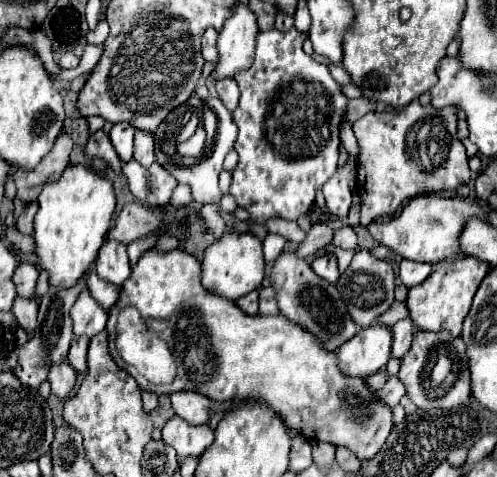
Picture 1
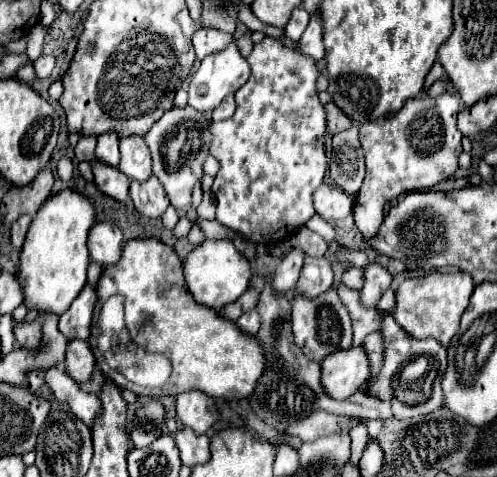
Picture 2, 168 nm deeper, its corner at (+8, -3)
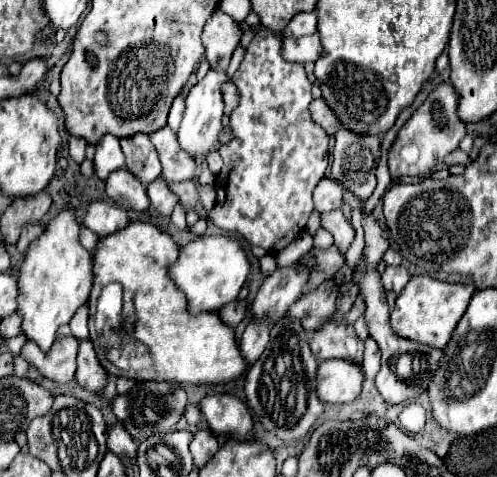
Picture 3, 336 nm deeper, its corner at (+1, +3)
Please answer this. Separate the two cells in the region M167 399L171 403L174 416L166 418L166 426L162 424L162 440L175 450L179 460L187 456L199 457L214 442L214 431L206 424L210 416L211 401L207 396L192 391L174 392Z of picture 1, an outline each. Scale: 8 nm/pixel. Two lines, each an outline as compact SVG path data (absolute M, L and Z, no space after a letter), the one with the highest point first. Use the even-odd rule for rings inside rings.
M179 391L167 396L175 415L188 424L204 425L210 416L211 401L207 396L192 391Z
M174 414L162 424L161 438L175 450L179 460L187 456L199 457L214 442L214 431L207 424L193 425Z

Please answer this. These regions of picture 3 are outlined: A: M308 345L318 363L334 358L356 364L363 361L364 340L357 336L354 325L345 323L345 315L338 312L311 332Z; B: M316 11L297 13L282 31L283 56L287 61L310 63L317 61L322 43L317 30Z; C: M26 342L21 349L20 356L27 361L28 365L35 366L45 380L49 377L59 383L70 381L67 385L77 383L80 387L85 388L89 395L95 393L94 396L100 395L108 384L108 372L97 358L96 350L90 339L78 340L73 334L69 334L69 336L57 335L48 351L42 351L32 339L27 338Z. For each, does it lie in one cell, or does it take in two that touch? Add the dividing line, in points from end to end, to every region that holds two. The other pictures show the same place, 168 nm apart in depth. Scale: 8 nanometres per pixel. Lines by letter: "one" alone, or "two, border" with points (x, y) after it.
A: one
B: two, border (317, 32), (299, 37), (284, 37)
C: two, border (79, 340), (75, 356), (73, 378), (75, 382)

